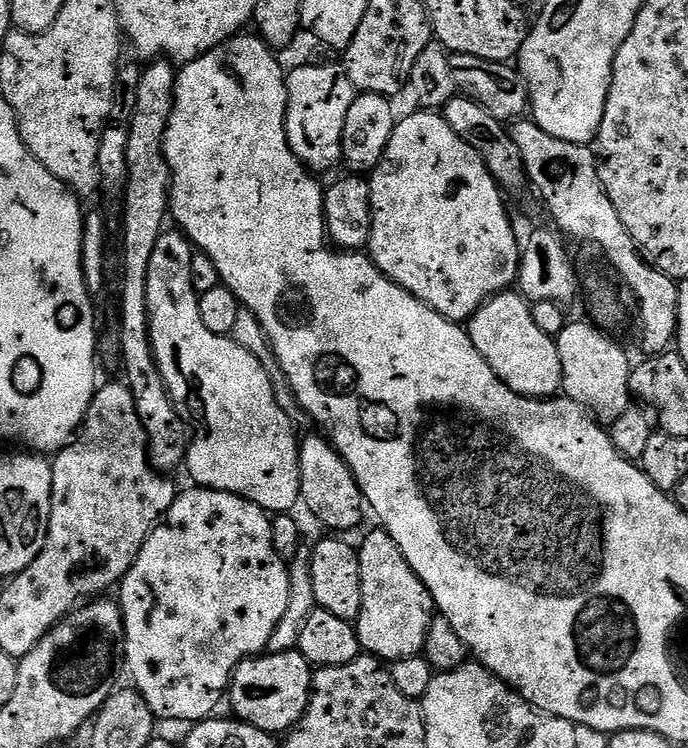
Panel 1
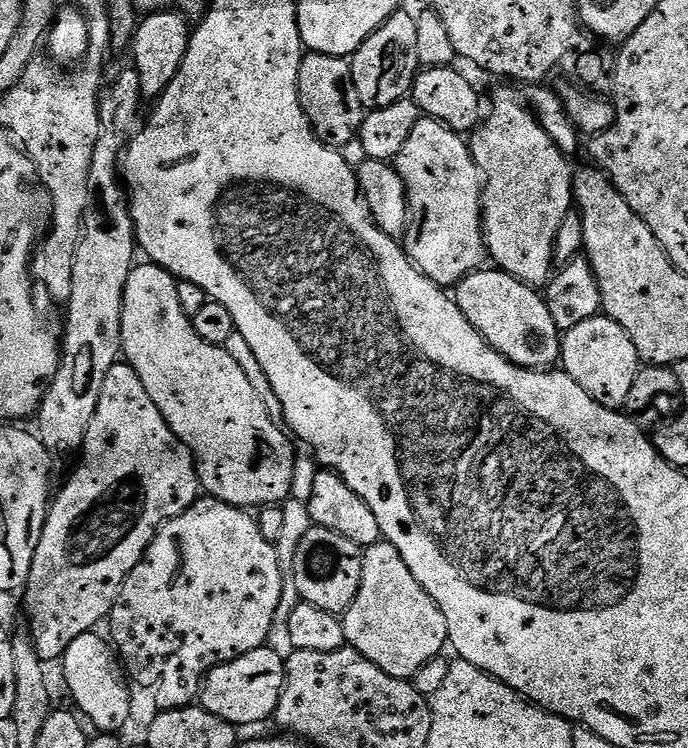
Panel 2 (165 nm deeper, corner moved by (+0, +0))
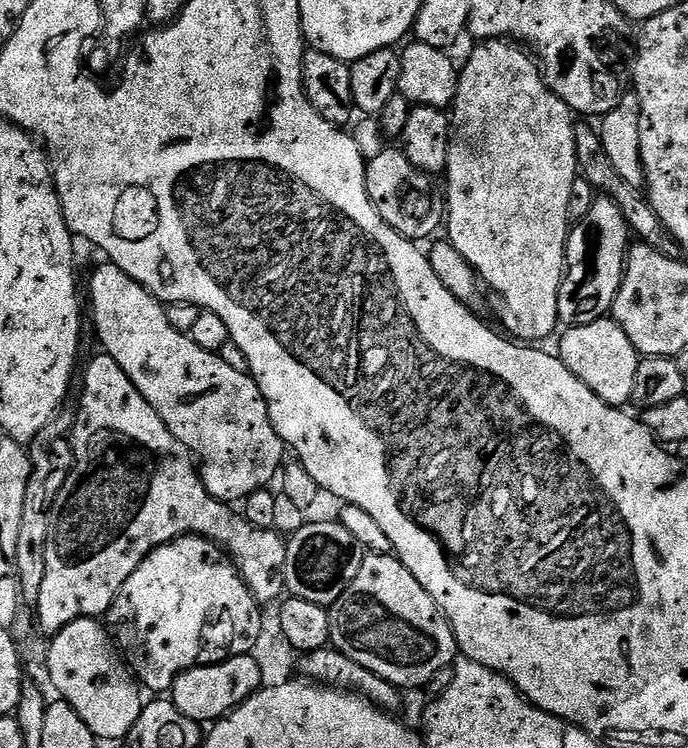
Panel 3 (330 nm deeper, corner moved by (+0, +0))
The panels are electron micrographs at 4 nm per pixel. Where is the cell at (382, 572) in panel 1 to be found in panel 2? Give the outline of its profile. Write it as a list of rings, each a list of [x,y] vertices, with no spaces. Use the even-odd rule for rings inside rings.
[[[387,542],[372,544],[364,549],[362,586],[348,611],[343,613],[342,619],[347,647],[353,648],[358,654],[374,662],[374,666],[386,670],[386,674],[399,680],[411,681],[412,676],[418,674],[418,670],[422,670],[426,662],[441,655],[448,644],[448,627],[442,610],[434,602],[434,598],[430,598],[418,578],[410,574],[410,566],[406,566],[402,554],[398,554],[394,545]]]

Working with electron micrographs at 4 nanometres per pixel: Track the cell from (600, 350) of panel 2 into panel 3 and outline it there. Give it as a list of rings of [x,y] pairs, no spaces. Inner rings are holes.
[[[605,318],[590,322],[586,326],[568,328],[565,333],[565,336],[560,340],[560,349],[558,349],[558,355],[562,363],[581,382],[586,386],[590,386],[590,390],[594,395],[602,398],[602,402],[606,402],[609,408],[623,409],[625,407],[624,403],[627,405],[634,394],[634,382],[638,378],[638,366],[642,359],[636,347],[630,342],[630,338],[626,338],[626,330],[622,330],[622,326],[618,326],[615,320]]]

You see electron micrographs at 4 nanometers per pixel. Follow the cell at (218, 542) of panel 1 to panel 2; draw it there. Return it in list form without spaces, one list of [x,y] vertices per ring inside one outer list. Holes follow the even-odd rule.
[[[200,498],[182,514],[178,514],[178,518],[174,518],[160,529],[160,533],[154,537],[146,554],[138,562],[138,566],[134,566],[134,570],[126,578],[126,582],[116,599],[116,604],[112,608],[110,617],[112,636],[110,635],[110,640],[130,677],[131,683],[151,689],[155,693],[155,699],[161,710],[186,708],[188,705],[197,703],[200,689],[204,687],[204,677],[217,664],[237,660],[242,654],[255,648],[265,647],[269,643],[268,635],[272,632],[272,623],[276,620],[276,611],[279,610],[280,599],[284,596],[284,584],[286,588],[285,565],[280,562],[275,544],[271,544],[262,534],[259,519],[251,511],[235,508],[233,504],[211,498]]]

